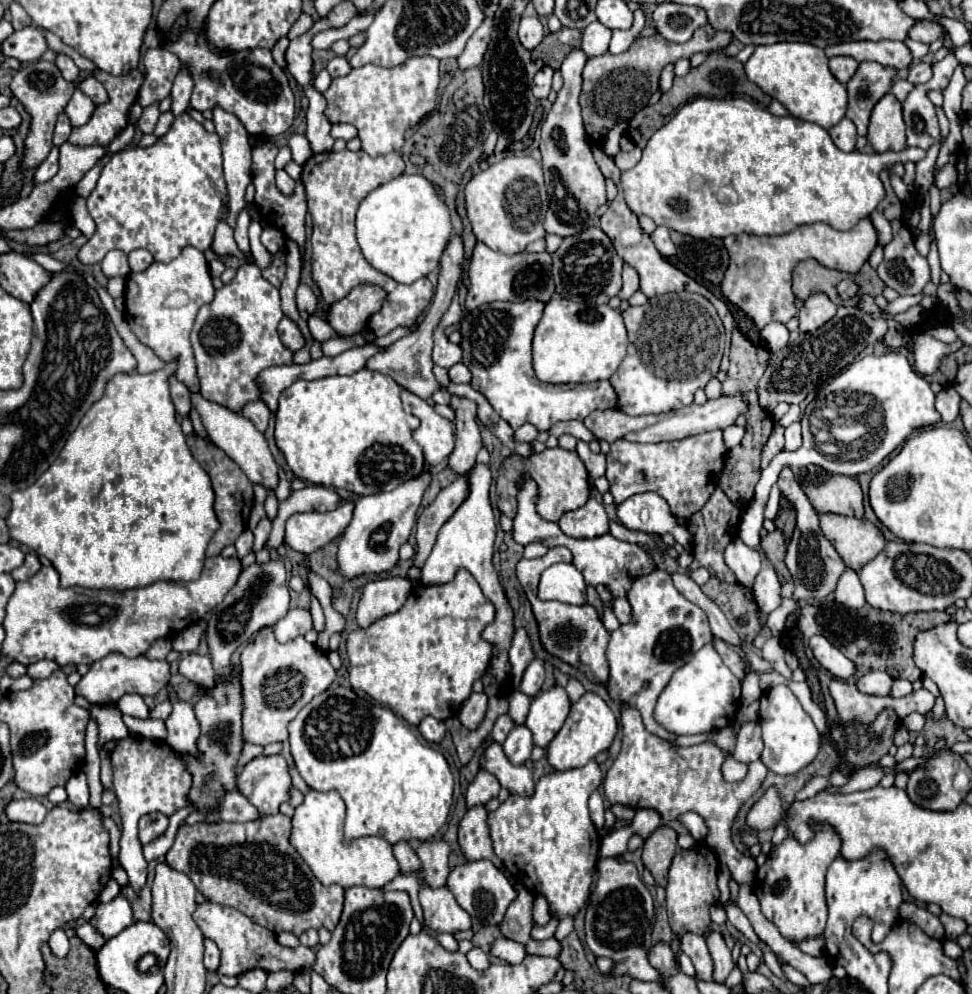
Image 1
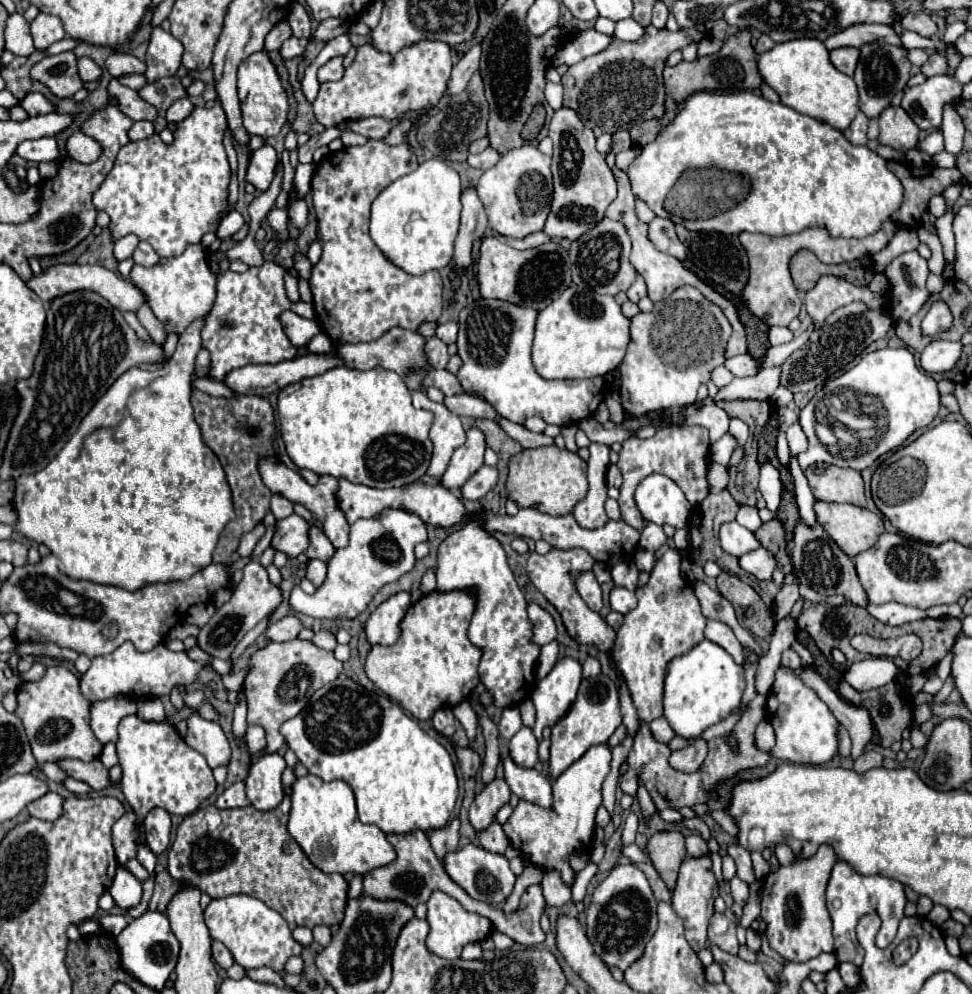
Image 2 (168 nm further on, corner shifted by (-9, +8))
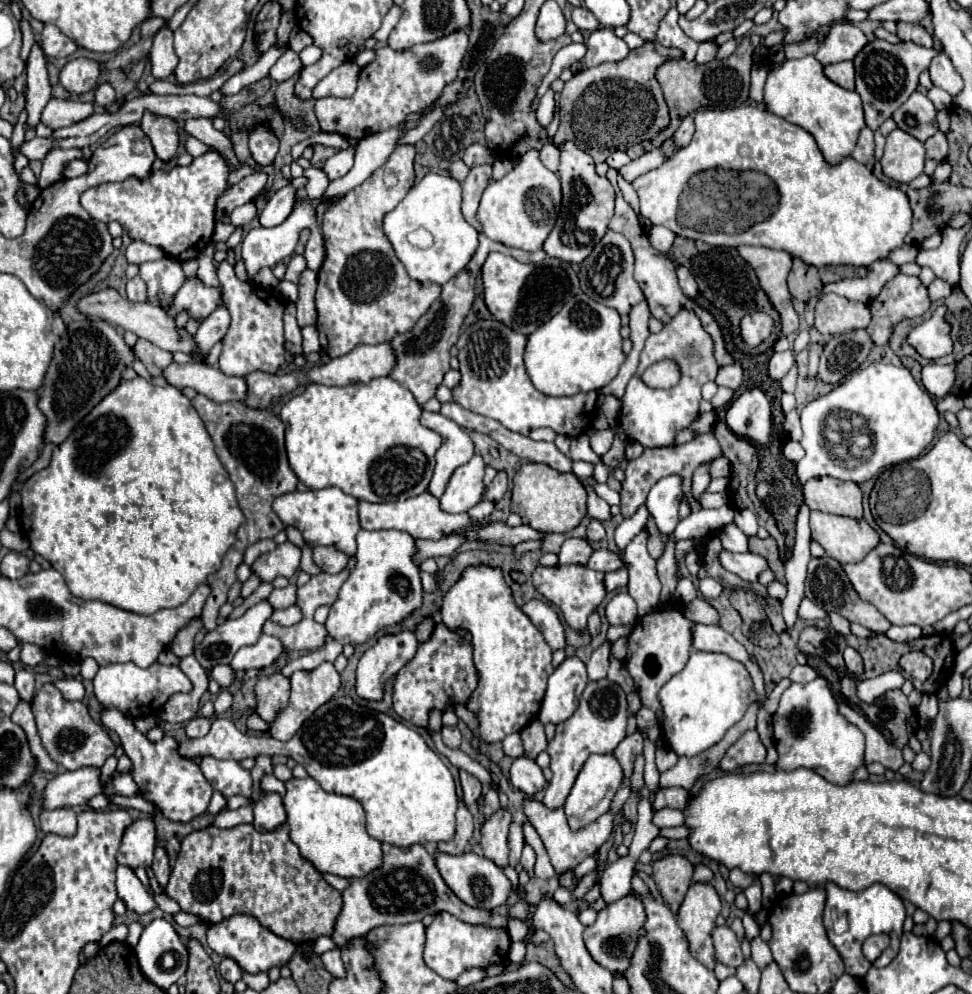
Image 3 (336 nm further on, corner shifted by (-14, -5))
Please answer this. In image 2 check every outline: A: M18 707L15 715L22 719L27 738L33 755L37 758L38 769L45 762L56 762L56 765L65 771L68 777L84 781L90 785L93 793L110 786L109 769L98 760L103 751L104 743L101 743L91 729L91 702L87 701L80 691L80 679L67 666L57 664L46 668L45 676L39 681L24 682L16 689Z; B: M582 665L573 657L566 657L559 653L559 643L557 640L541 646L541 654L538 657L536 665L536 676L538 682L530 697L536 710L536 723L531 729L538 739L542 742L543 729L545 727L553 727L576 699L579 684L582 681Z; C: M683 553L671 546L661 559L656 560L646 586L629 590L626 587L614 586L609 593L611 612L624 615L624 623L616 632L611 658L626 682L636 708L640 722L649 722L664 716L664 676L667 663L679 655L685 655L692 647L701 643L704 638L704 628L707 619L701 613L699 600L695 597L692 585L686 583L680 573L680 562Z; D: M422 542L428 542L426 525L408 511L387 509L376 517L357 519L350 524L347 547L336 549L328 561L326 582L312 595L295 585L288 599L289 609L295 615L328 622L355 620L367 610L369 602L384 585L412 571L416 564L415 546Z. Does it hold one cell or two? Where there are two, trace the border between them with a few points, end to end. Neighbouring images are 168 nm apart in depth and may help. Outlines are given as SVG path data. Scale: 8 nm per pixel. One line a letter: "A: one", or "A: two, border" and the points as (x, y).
A: two, border (97, 760), (85, 761), (78, 758), (64, 757), (56, 762)
B: two, border (561, 654), (547, 673), (538, 680)
C: two, border (635, 590), (637, 602), (624, 616)
D: one

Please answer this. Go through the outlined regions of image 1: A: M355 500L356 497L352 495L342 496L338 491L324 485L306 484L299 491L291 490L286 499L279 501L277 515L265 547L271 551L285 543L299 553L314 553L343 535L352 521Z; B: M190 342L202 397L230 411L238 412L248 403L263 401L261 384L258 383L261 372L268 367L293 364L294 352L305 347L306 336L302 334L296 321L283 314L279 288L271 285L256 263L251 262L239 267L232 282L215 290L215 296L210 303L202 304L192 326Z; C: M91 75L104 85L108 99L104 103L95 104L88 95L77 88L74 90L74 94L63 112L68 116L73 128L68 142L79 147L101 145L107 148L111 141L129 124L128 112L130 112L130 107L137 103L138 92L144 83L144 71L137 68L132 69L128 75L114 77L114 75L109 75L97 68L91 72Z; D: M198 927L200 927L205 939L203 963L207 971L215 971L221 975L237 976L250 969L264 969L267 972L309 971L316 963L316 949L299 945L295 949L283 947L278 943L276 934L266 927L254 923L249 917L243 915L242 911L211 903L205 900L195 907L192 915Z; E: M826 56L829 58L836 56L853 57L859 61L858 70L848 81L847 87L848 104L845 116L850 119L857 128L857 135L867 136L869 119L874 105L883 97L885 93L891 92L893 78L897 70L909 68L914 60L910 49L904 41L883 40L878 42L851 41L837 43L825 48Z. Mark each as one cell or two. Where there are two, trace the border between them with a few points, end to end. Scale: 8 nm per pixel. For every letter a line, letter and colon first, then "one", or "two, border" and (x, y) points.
A: two, border (342, 496), (337, 504), (328, 510), (294, 513), (285, 522), (282, 540), (284, 542)
B: two, border (283, 314), (277, 324), (277, 333), (279, 339), (293, 352)
C: two, border (97, 104), (91, 112), (89, 119), (84, 124), (73, 128)
D: two, border (205, 938), (209, 938), (220, 952), (219, 965), (215, 971)
E: two, border (859, 62), (873, 61), (897, 69)

